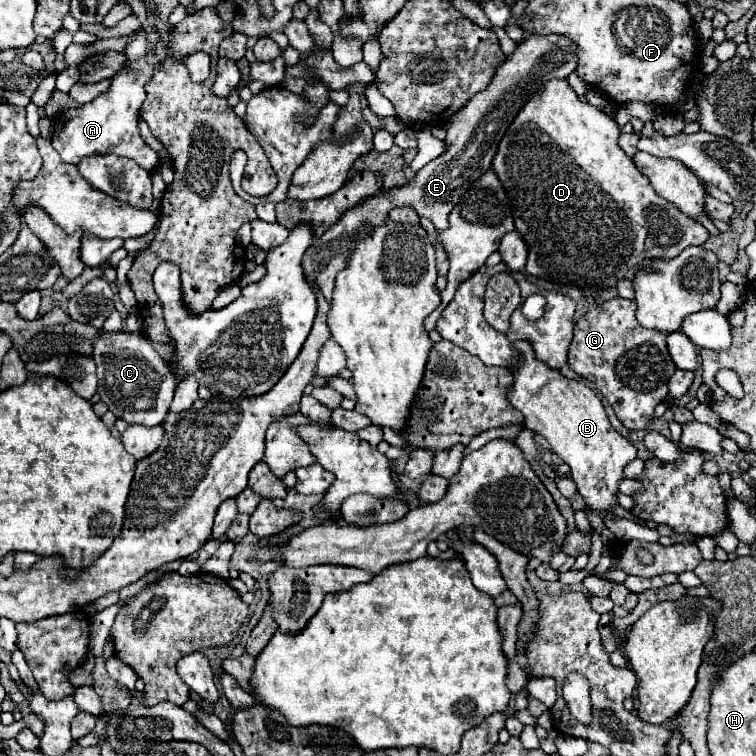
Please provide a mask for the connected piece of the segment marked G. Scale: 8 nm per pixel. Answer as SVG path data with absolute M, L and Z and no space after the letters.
M616 297L612 301L606 301L602 307L596 307L588 311L584 317L580 317L580 321L574 327L574 339L568 351L568 363L580 377L594 383L596 391L614 407L624 427L628 427L630 431L646 431L654 421L656 405L668 397L668 381L678 369L668 353L666 337L668 333L642 329L642 325L638 325L634 299Z

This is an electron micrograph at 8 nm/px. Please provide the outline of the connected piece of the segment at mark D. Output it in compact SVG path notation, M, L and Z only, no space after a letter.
M566 79L546 81L536 93L530 95L526 105L518 111L516 119L512 121L512 125L508 127L506 135L502 137L502 141L498 145L498 151L496 151L494 161L492 161L492 171L502 181L502 187L508 191L516 231L522 235L522 239L528 245L528 263L524 267L524 271L528 275L538 275L538 277L544 277L544 279L550 279L550 281L556 281L556 283L562 283L562 285L574 285L574 287L580 287L580 289L602 291L602 289L608 289L608 287L616 287L616 283L620 279L626 279L626 273L634 265L642 265L644 261L654 261L654 259L672 259L678 253L682 253L686 247L704 245L710 239L710 233L706 231L706 227L702 223L694 221L688 215L682 215L682 211L676 205L670 205L670 201L666 201L658 193L654 193L650 181L646 181L646 175L638 173L638 167L634 165L634 161L618 147L618 137L620 137L618 123L612 117L608 117L602 109L580 101Z

